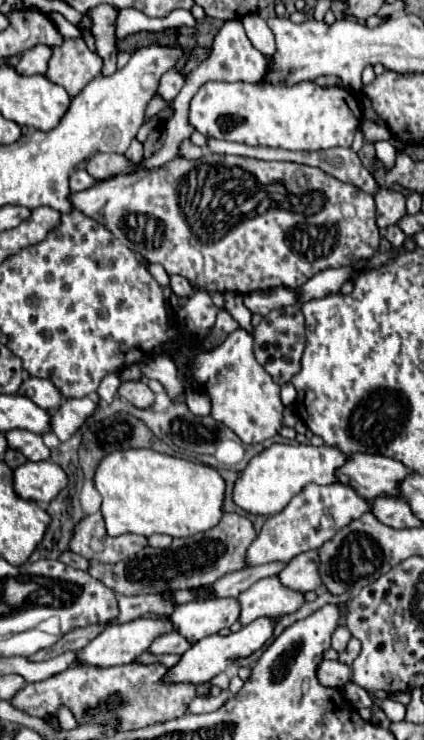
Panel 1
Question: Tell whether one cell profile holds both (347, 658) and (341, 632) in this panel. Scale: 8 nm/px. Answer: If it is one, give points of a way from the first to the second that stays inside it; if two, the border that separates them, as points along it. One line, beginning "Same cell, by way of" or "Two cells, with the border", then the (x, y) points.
Two cells, with the border (338, 654), (341, 654), (343, 651), (345, 651), (348, 642), (352, 639), (352, 637)

